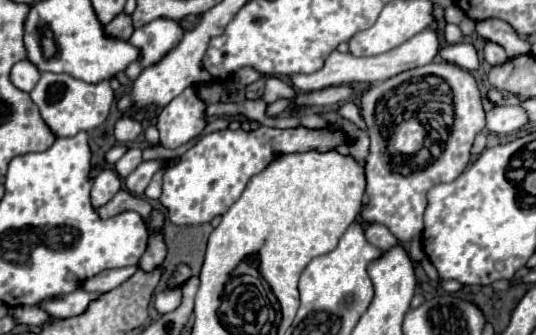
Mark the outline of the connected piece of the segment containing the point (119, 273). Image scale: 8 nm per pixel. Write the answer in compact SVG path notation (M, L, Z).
M137 267L107 269L107 271L101 271L99 275L83 279L79 289L87 291L87 293L105 293L105 291L111 291L113 287L119 287L125 279L129 279L129 275L133 275L133 271L137 271Z

